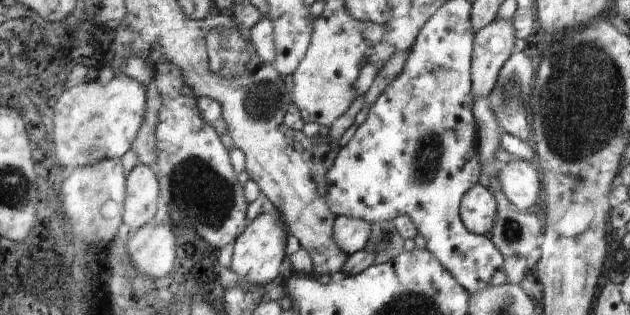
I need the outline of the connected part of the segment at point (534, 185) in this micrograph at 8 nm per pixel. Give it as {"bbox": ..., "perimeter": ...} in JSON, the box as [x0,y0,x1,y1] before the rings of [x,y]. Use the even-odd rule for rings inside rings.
{"bbox":[499,158,541,211],"perimeter":[[[512,158],[507,163],[500,163],[499,183],[506,198],[522,211],[528,210],[538,200],[540,192],[541,173],[534,160]]]}

